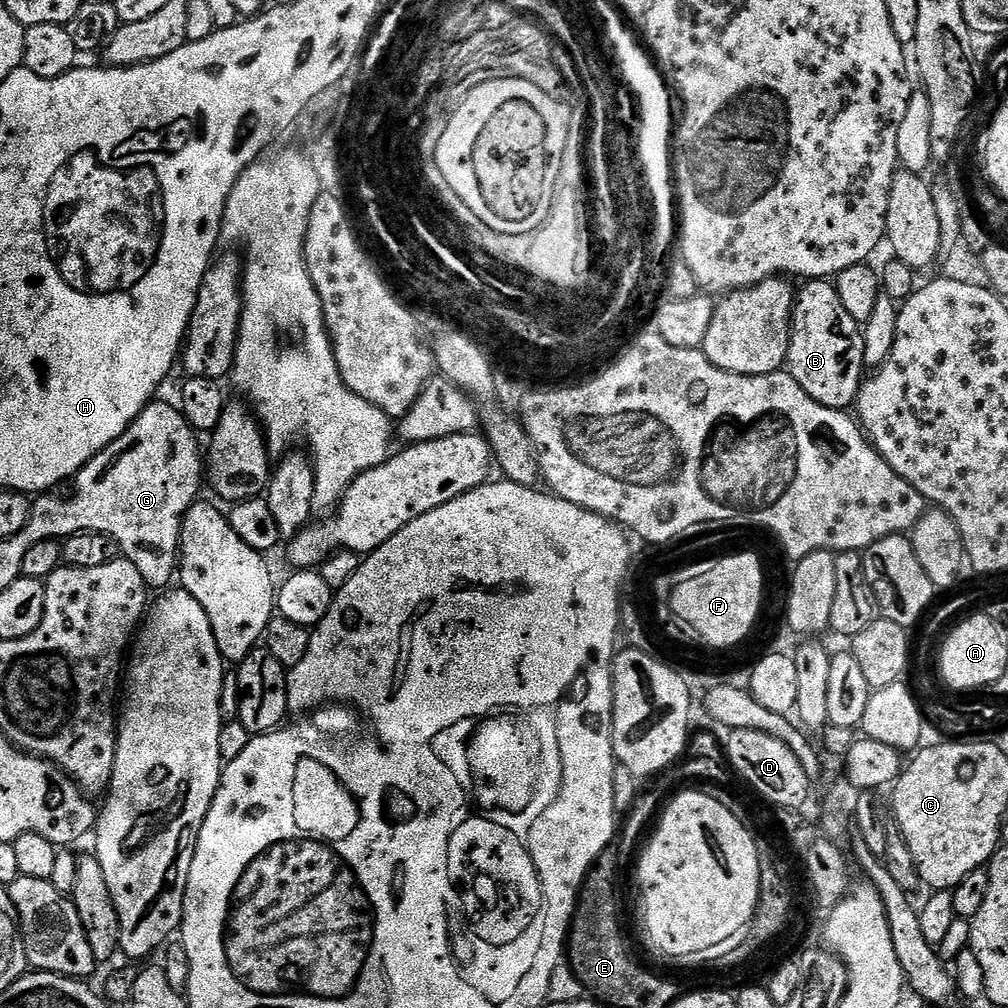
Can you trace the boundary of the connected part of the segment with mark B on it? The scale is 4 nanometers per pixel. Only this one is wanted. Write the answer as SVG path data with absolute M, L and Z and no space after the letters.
M831 279L809 280L801 285L792 305L786 371L814 402L827 408L851 409L866 376L862 326L842 307Z

